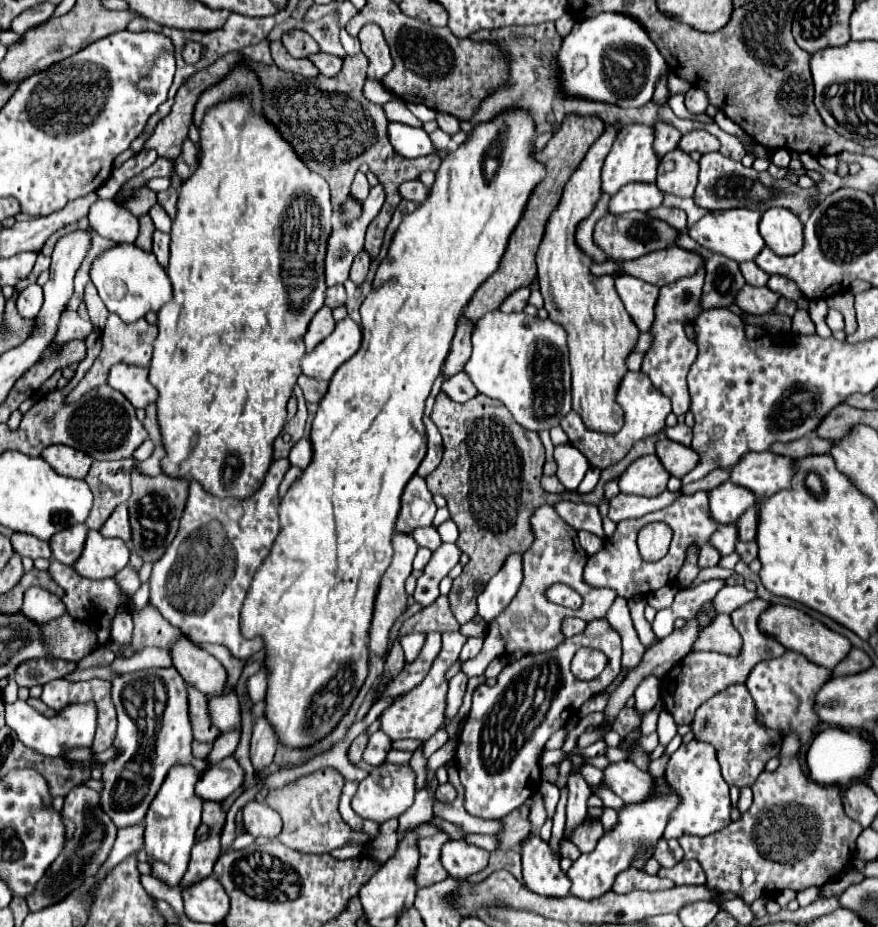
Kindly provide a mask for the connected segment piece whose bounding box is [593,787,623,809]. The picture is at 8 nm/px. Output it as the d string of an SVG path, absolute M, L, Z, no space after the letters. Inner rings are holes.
M595 787L593 795L597 795L605 803L605 807L611 807L611 809L621 809L623 807L623 801L613 791L609 791L605 787Z

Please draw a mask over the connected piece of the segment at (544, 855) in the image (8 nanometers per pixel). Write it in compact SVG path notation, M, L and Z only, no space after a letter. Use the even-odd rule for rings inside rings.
M539 835L529 837L521 849L523 883L547 897L569 895L571 881L559 865L561 857Z

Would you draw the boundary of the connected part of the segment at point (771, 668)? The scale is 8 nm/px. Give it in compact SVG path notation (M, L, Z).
M785 651L785 655L781 655L779 659L757 663L747 677L747 689L753 697L759 723L767 729L779 731L783 737L795 733L799 737L799 743L807 745L809 739L813 739L815 727L821 723L821 719L815 715L815 693L831 677L833 675L829 669L807 661L805 655L795 651Z

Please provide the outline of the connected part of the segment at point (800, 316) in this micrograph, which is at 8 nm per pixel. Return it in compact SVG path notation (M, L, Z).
M795 311L795 315L793 315L793 331L799 333L799 335L815 333L815 323L811 321L807 311Z

